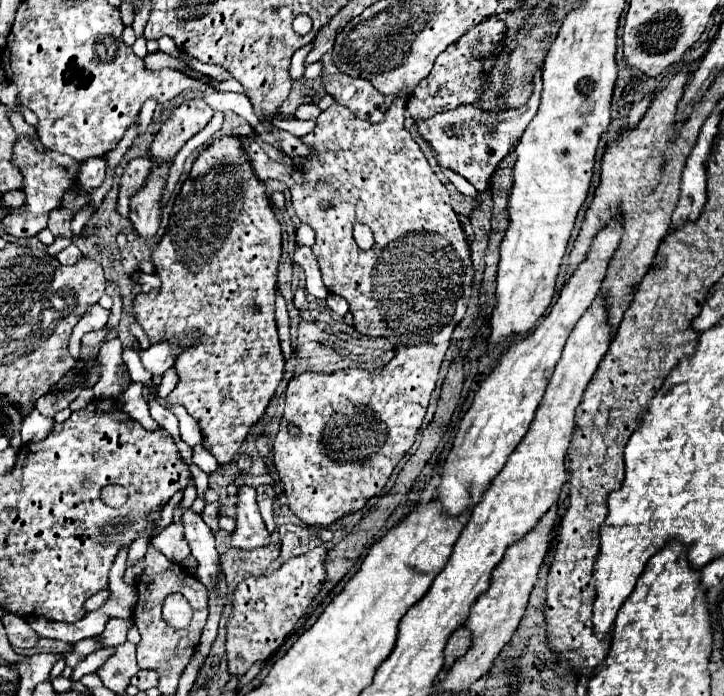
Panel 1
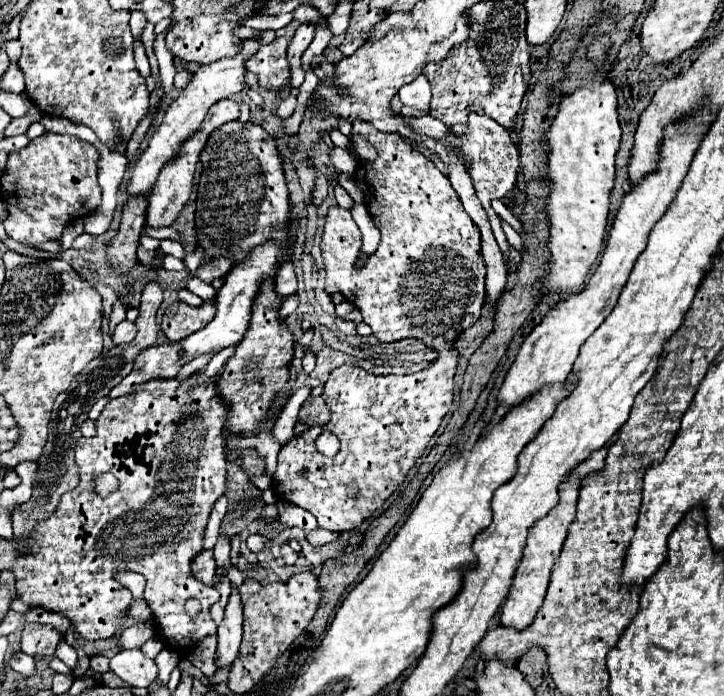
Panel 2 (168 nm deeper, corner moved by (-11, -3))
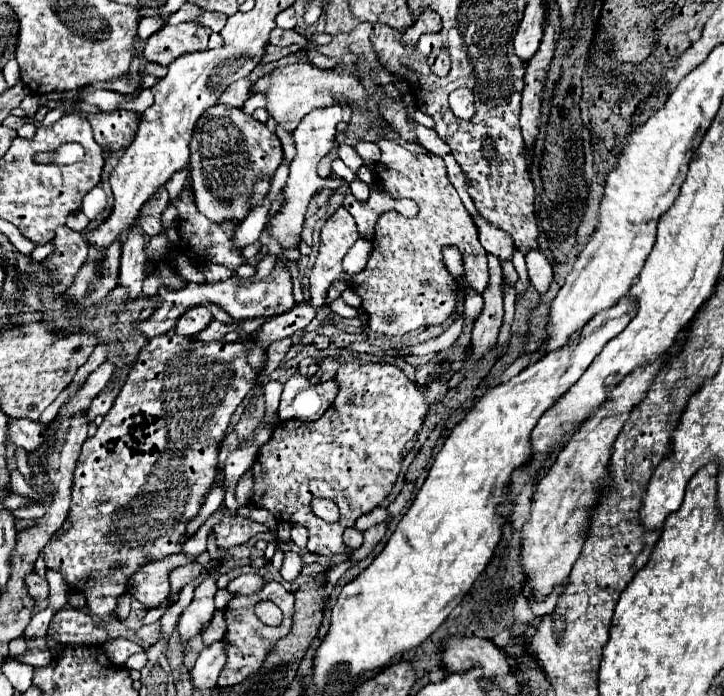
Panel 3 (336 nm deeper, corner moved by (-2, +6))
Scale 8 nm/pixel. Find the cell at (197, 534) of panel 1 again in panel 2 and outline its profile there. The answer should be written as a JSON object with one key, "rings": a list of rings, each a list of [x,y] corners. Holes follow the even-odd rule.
{"rings":[[[233,587],[227,609],[225,609],[225,619],[217,629],[217,637],[219,637],[217,655],[215,655],[217,669],[229,667],[235,661],[239,653],[239,645],[241,645],[241,635],[243,635],[241,623],[243,623],[243,605],[239,601],[237,587]]]}

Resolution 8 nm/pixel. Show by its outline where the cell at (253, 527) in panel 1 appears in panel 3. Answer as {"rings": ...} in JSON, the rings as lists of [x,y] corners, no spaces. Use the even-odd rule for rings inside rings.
{"rings":[[[286,552],[284,554],[284,562],[282,562],[282,568],[280,568],[280,574],[284,580],[294,580],[298,574],[300,574],[300,568],[302,568],[302,560],[296,552]]]}

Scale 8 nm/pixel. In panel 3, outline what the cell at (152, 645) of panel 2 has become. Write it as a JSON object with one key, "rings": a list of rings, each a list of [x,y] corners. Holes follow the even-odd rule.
{"rings":[[[114,638],[104,642],[102,644],[102,650],[104,650],[104,654],[108,656],[110,662],[117,666],[122,666],[130,657],[130,654],[142,652],[144,648],[138,642],[130,642],[130,640],[125,638]]]}

